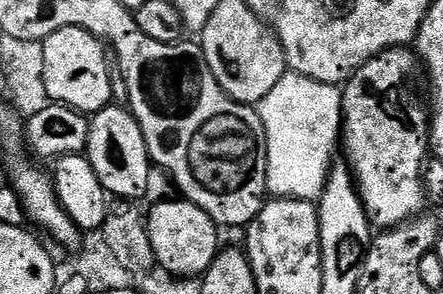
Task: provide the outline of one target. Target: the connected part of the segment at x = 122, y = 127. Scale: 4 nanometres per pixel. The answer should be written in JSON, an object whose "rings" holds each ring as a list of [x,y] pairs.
{"rings":[[[111,103],[99,113],[89,118],[90,130],[85,156],[95,168],[96,176],[111,198],[127,197],[127,202],[134,203],[150,189],[150,169],[152,162],[148,155],[148,147],[144,143],[144,131],[140,131],[140,123],[121,104]]]}

